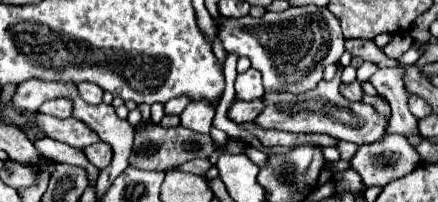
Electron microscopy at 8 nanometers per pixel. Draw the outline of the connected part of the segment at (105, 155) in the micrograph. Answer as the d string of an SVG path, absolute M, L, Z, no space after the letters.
M98 141L90 147L84 149L84 155L86 159L96 167L96 169L104 169L110 165L110 159L112 159L112 151L110 151L110 145L104 143L104 141Z

